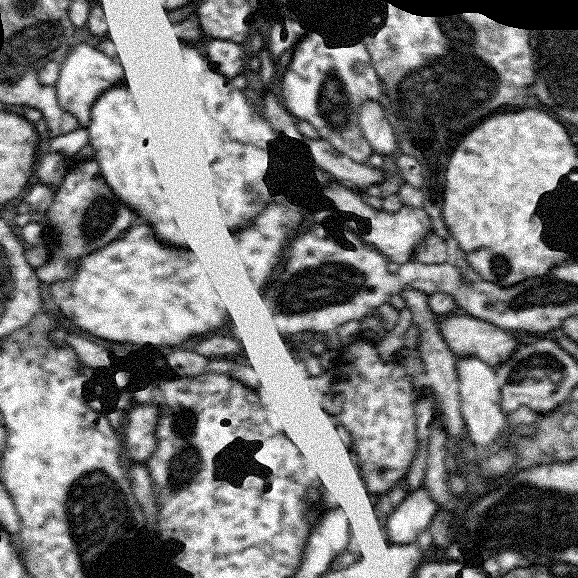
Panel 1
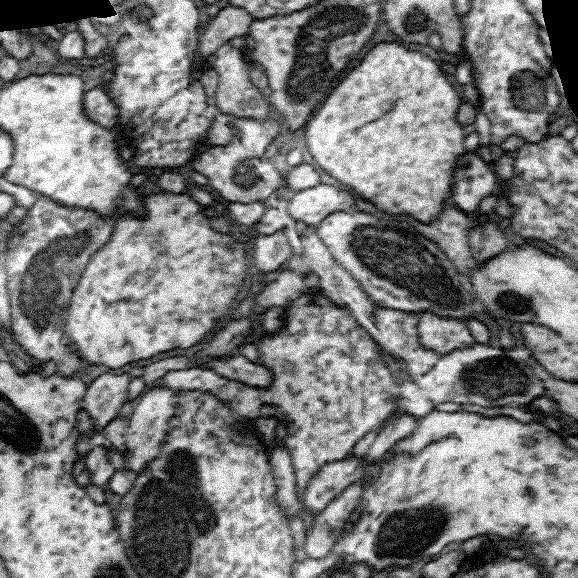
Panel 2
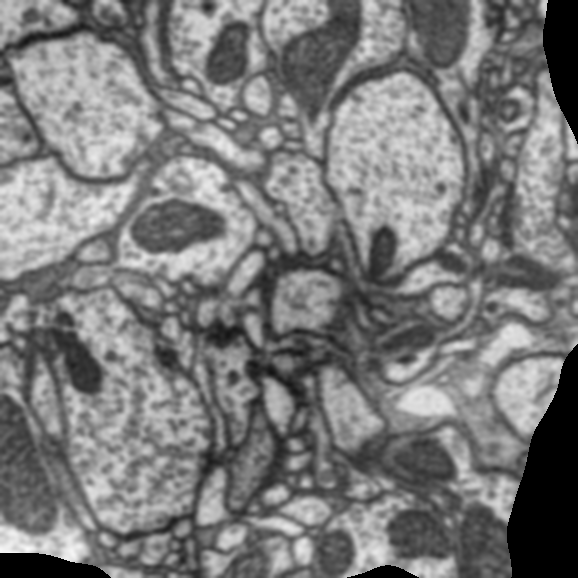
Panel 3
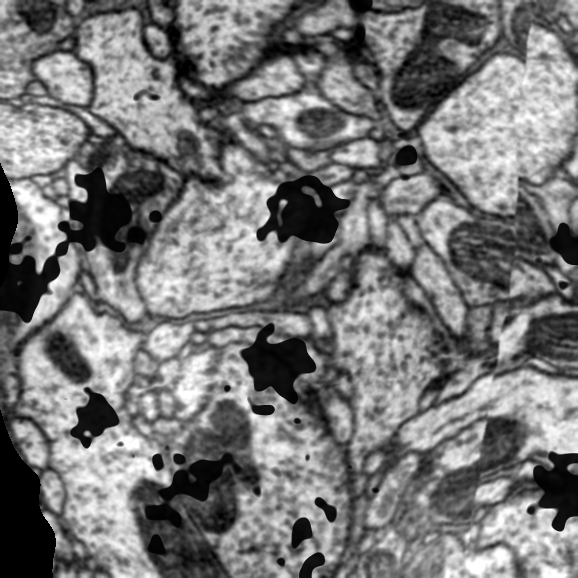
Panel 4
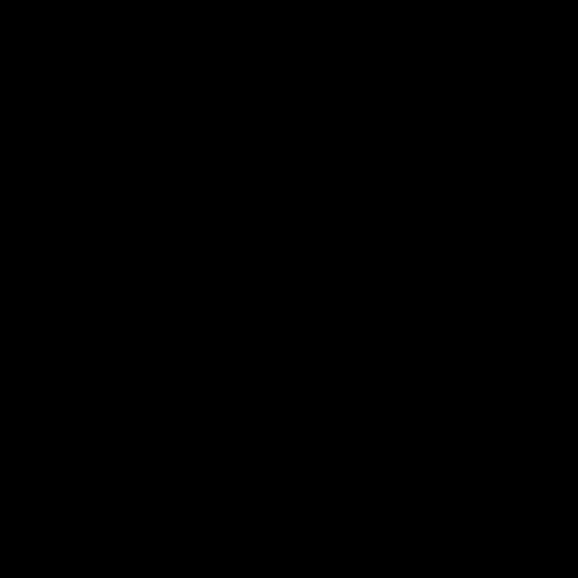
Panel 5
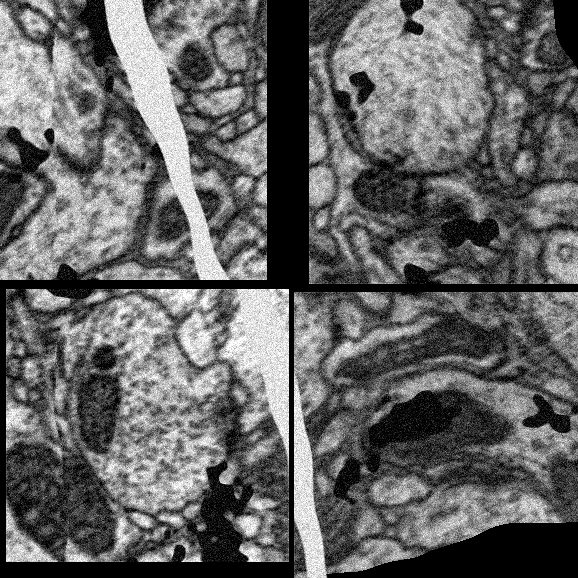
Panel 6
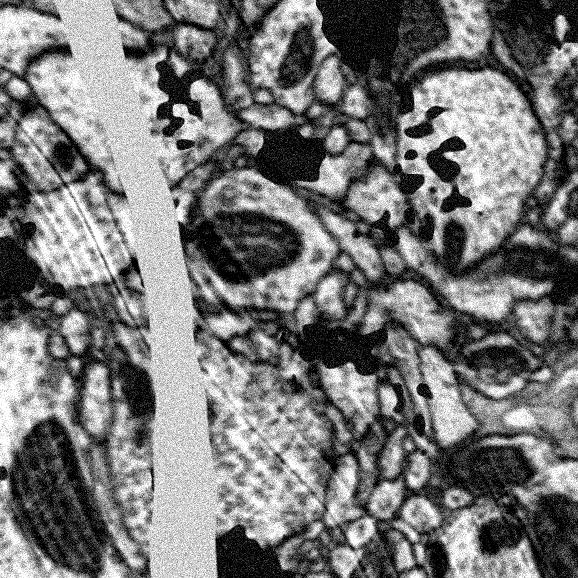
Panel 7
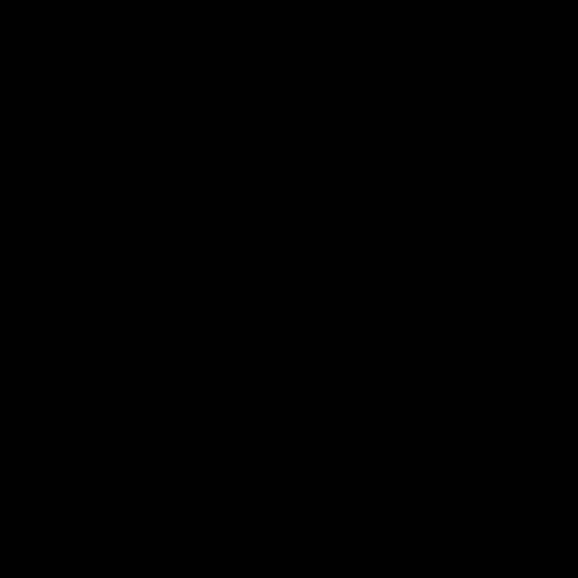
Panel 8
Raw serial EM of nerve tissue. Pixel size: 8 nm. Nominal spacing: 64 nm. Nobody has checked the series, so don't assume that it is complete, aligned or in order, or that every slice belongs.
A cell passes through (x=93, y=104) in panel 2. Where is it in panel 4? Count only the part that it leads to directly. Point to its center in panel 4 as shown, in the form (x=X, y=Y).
(x=162, y=46)

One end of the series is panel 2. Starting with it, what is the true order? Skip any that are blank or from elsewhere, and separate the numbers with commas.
2, 4, 6, 1, 7, 3

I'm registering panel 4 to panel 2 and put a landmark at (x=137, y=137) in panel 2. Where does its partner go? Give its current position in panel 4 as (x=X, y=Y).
(x=189, y=74)

